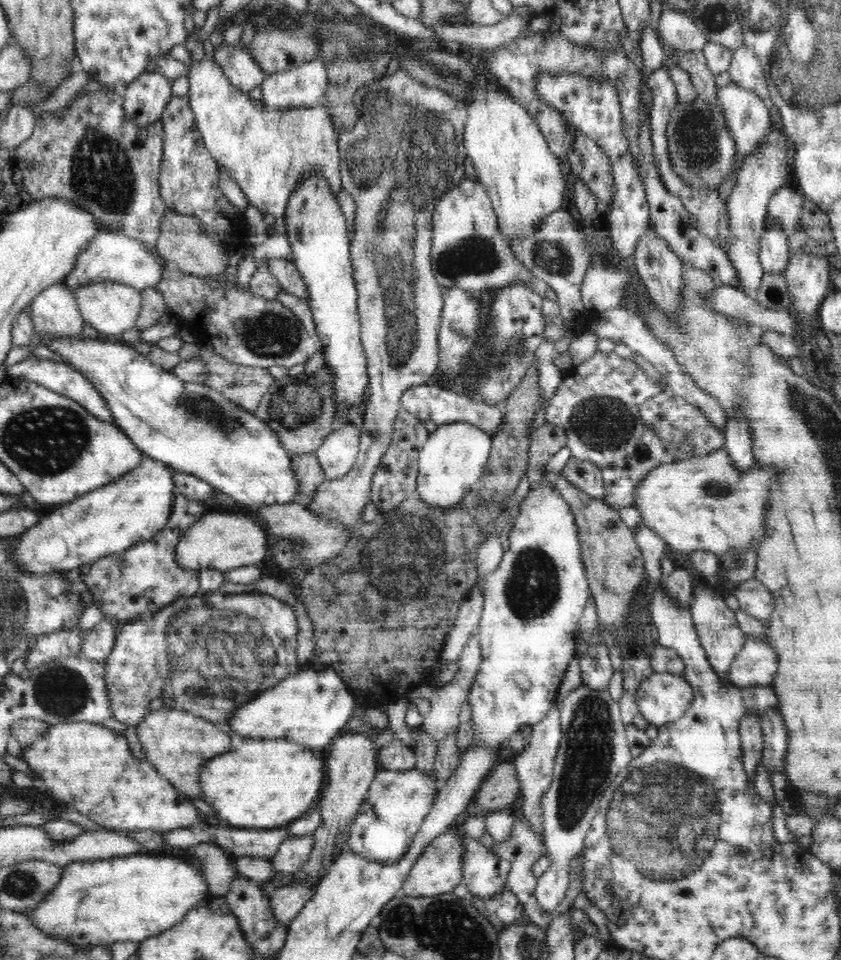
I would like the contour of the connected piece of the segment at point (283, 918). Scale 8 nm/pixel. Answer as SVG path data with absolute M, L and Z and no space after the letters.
M297 877L289 885L277 888L271 895L272 911L278 917L282 925L287 924L302 910L302 907L312 898L315 888L309 884L303 884L301 878Z

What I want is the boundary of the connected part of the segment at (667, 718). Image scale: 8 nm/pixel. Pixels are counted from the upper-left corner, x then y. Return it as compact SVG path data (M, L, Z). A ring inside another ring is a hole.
M653 672L636 690L638 713L656 727L677 721L692 700L694 689L690 683L684 676L668 672Z

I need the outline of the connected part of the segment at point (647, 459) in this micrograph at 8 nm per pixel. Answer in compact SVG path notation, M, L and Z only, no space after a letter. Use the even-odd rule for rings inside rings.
M600 350L594 352L584 364L578 364L562 378L562 386L554 391L552 400L546 408L546 423L561 426L567 434L566 447L574 457L590 460L601 470L604 480L605 493L603 501L614 510L632 507L636 500L638 486L652 473L656 466L670 463L672 460L664 451L660 435L640 420L641 407L650 398L665 391L665 386L653 382L648 374L630 358L620 358L616 352L602 354Z

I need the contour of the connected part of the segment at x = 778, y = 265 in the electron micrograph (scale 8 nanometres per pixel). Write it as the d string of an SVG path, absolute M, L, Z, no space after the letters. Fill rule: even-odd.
M767 217L760 237L759 259L765 272L783 273L790 260L791 254L788 250L788 232L772 223Z

